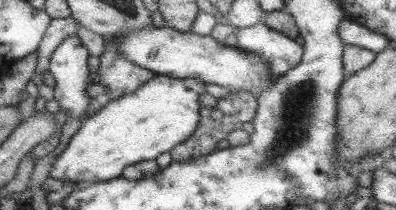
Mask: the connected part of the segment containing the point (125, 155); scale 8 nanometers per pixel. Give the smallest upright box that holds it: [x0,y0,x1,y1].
[50,75,206,184]

